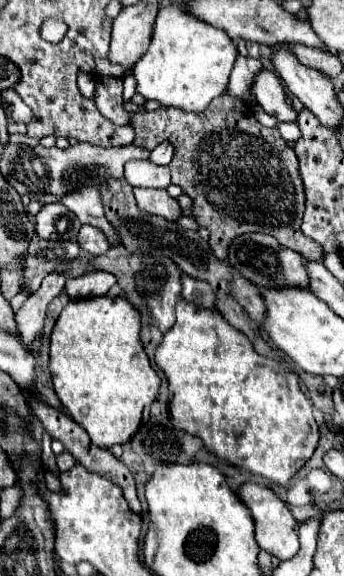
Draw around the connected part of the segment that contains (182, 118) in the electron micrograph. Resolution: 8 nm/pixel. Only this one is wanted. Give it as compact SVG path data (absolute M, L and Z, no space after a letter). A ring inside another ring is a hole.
M223 94L209 104L209 110L201 110L201 114L185 114L185 110L177 110L171 106L163 106L153 112L137 112L133 114L131 128L135 130L133 144L145 146L153 150L157 144L169 140L175 146L175 158L171 160L171 182L181 186L185 194L193 198L195 220L201 228L209 230L209 244L219 260L227 258L227 248L233 238L247 232L263 232L275 236L281 246L299 252L303 258L321 262L323 250L311 238L305 238L299 224L305 210L305 188L301 186L301 176L297 172L297 156L281 138L277 128L265 128L255 120L255 112L251 106L239 98Z

